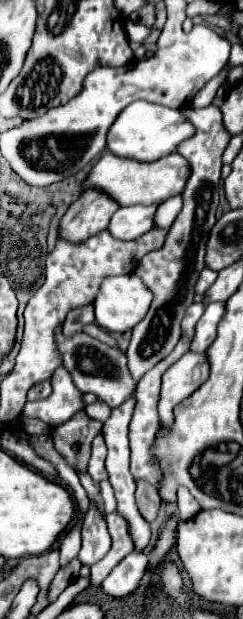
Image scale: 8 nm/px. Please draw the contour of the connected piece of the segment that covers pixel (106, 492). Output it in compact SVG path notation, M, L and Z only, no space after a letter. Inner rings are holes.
M100 481L100 495L104 499L106 511L116 511L116 497L114 497L110 481Z

